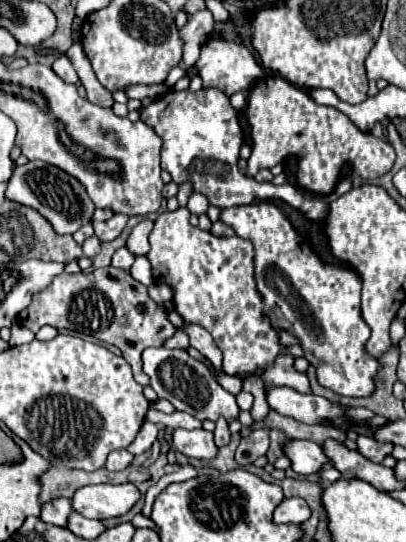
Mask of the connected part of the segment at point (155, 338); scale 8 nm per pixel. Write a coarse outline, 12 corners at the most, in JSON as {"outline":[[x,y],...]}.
{"outline":[[128,271],[60,273],[20,313],[116,345],[148,385],[142,351],[174,333]]}

